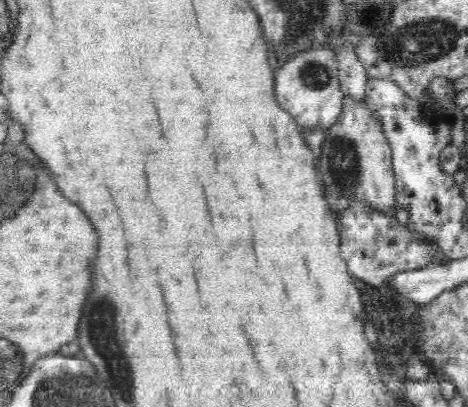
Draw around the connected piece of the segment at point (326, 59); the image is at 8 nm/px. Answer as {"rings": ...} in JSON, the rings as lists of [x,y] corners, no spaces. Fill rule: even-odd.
{"rings":[[[313,47],[293,53],[279,69],[275,70],[274,90],[276,100],[293,116],[299,128],[313,126],[332,128],[342,112],[343,94],[338,78],[338,61],[335,52],[326,47]]]}

